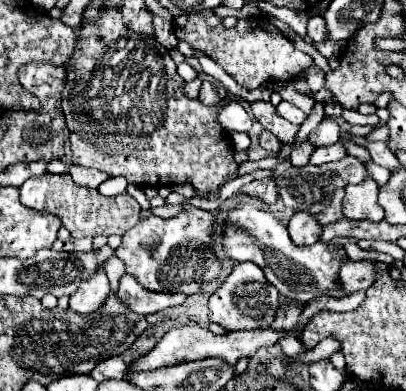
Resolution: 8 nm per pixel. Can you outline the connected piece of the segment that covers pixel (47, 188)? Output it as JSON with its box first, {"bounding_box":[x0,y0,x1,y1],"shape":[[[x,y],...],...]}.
{"bounding_box":[21,174,141,238],"shape":[[[43,174],[39,178],[29,178],[21,188],[21,204],[39,212],[39,214],[53,214],[61,220],[71,232],[71,238],[85,238],[85,236],[123,236],[131,226],[139,222],[141,206],[129,194],[119,196],[103,196],[99,190],[91,190],[85,186],[77,186],[69,174]]]}

